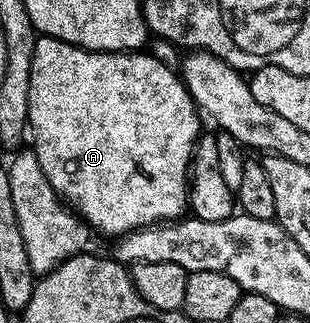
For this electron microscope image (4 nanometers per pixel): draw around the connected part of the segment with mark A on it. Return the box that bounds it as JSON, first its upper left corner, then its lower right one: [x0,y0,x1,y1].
[29,36,201,236]

